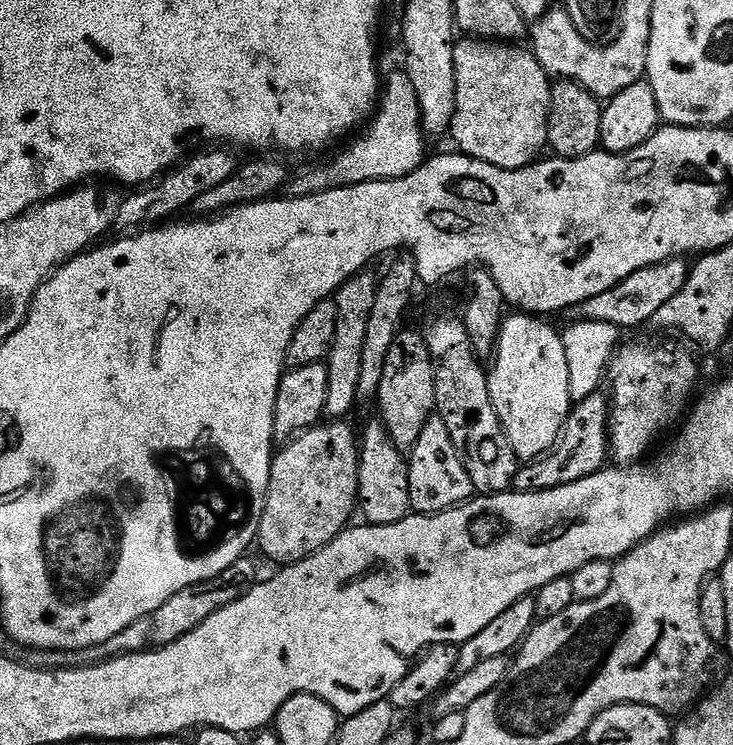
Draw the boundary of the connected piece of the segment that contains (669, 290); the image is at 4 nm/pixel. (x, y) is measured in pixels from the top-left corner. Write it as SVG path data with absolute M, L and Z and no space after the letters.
M684 258L663 260L654 266L646 266L642 270L634 270L630 278L618 282L618 286L610 286L603 294L594 294L594 298L586 298L586 302L575 304L567 309L566 316L569 321L593 320L594 322L606 322L610 326L627 330L627 328L640 328L651 325L654 314L686 286L686 278L690 271L689 261Z

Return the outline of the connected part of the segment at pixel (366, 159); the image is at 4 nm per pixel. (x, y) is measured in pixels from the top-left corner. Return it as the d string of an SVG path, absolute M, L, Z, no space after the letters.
M402 70L392 72L382 84L382 95L378 107L371 117L372 125L368 128L368 136L356 140L345 152L340 152L329 164L316 168L313 172L304 172L301 176L293 175L284 183L283 195L313 196L322 194L331 188L349 188L362 182L378 182L379 180L401 180L415 168L419 168L426 159L424 140L426 133L420 127L420 107L414 94L414 86L410 86L408 76Z

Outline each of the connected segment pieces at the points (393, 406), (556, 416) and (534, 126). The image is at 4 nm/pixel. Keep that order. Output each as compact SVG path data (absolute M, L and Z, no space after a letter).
M401 330L386 354L386 367L380 383L379 419L384 421L386 430L401 450L411 450L422 434L422 426L436 411L436 391L434 390L434 366L430 358L428 342L423 331L408 332Z
M515 314L509 315L504 323L500 325L500 331L496 337L496 351L494 359L490 364L490 371L488 372L488 389L490 390L490 398L494 402L494 410L498 410L498 418L502 422L502 426L506 430L506 434L510 438L510 446L514 446L516 451L516 459L520 462L531 462L538 460L542 456L547 456L552 451L552 447L560 439L560 431L566 422L568 413L572 411L574 403L572 395L570 394L570 366L566 366L566 346L564 345L563 335L559 331L555 332L550 325L547 324L547 319L541 318L536 314Z
M464 38L454 50L456 79L456 109L450 137L459 151L471 160L490 162L506 170L525 168L545 151L548 143L548 103L552 93L550 78L542 70L536 55L527 47L516 48L512 42L497 42L483 38Z

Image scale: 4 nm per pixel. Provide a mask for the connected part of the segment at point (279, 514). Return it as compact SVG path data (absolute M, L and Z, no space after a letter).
M321 422L299 436L287 441L284 448L275 453L270 470L270 486L266 490L266 506L262 510L262 522L258 526L258 548L261 548L276 566L297 564L313 556L331 542L339 532L349 527L348 520L357 511L358 466L360 449L358 436L348 422Z

